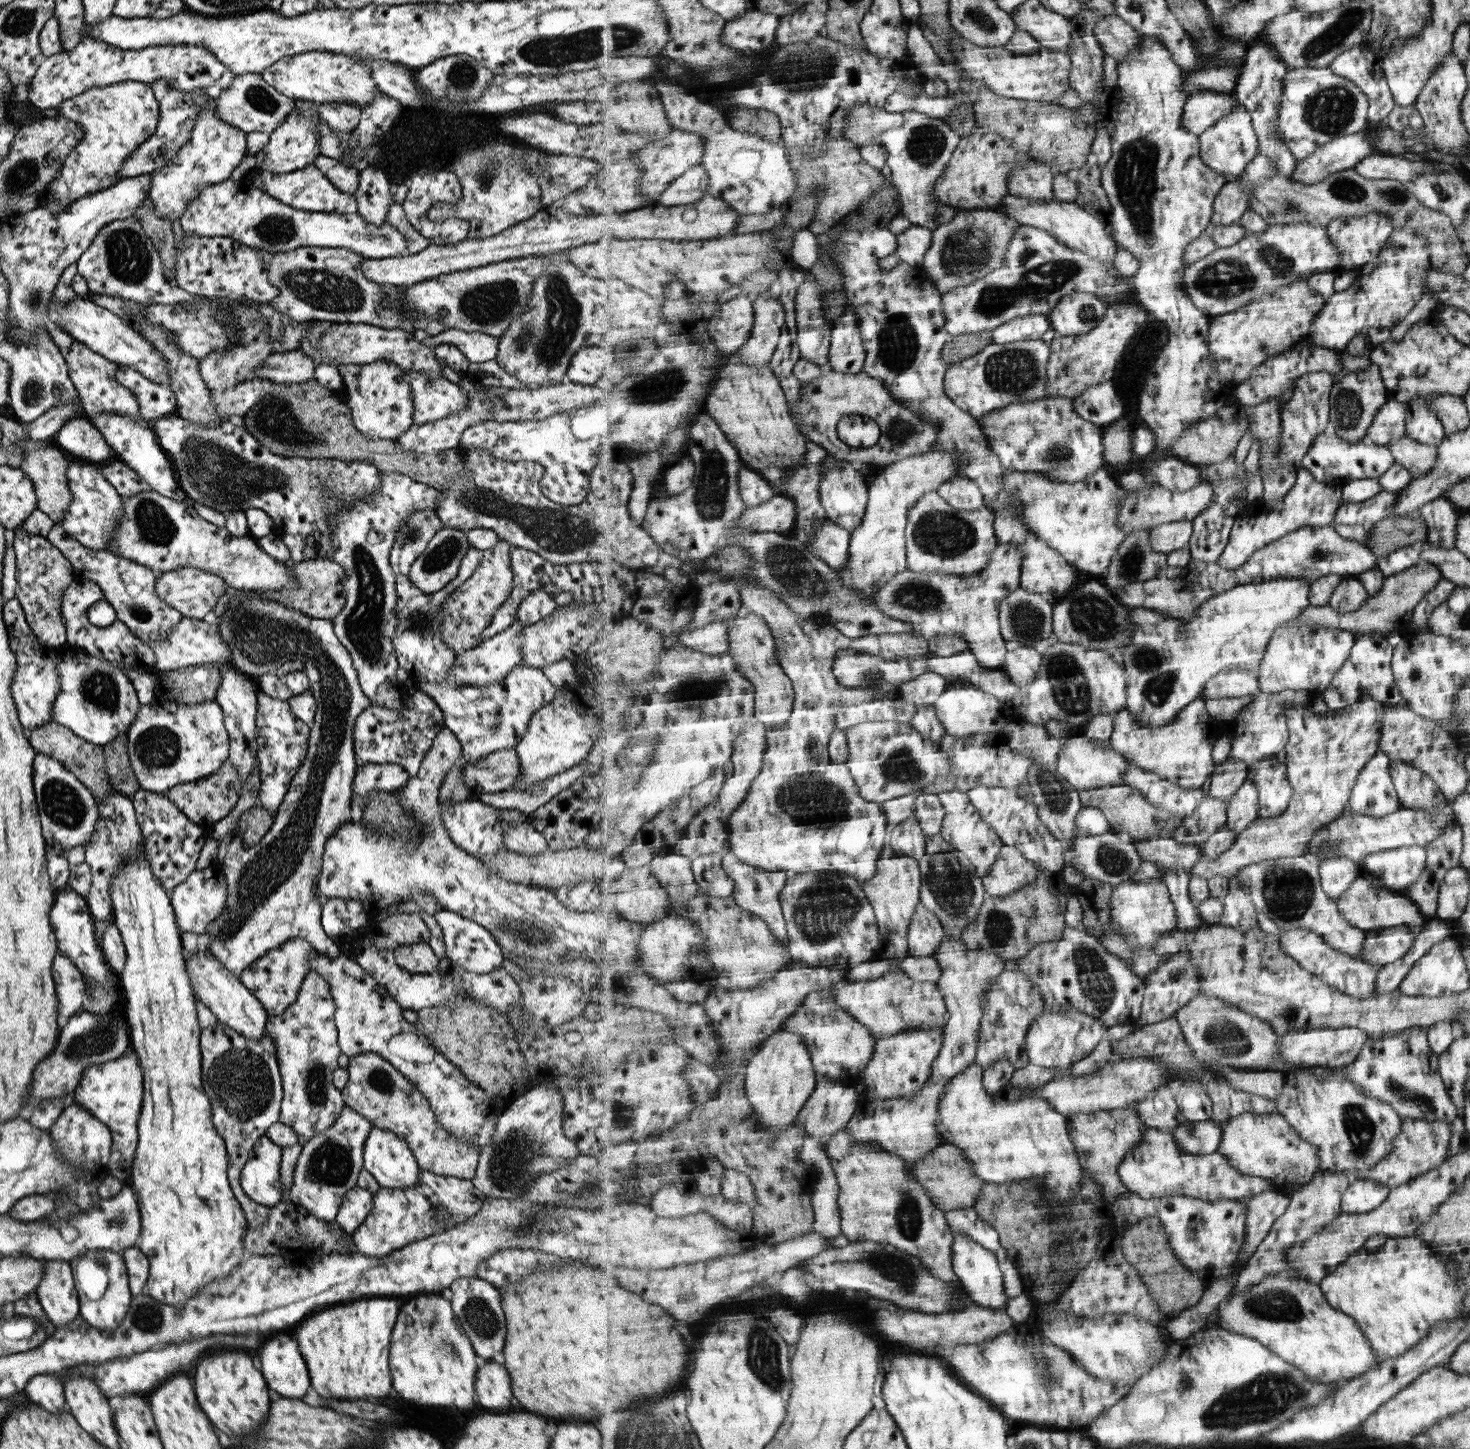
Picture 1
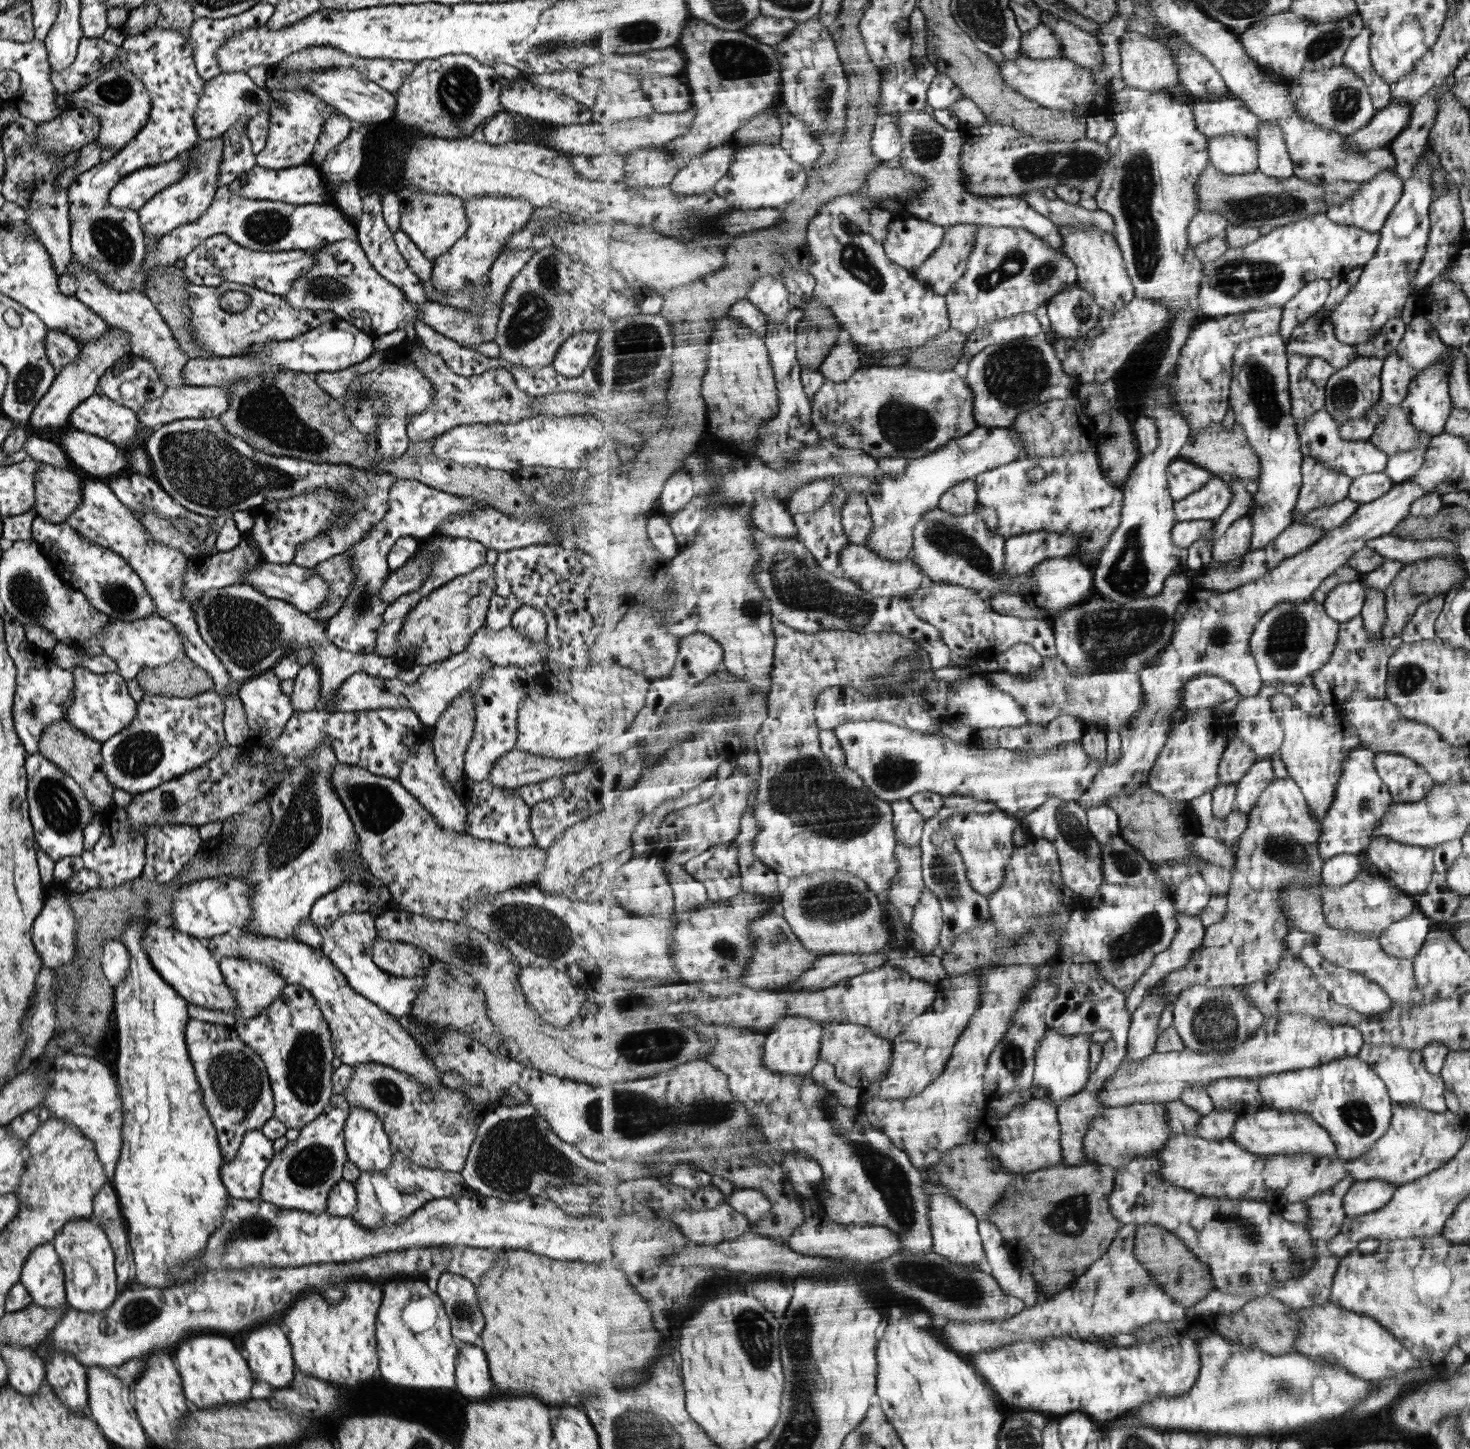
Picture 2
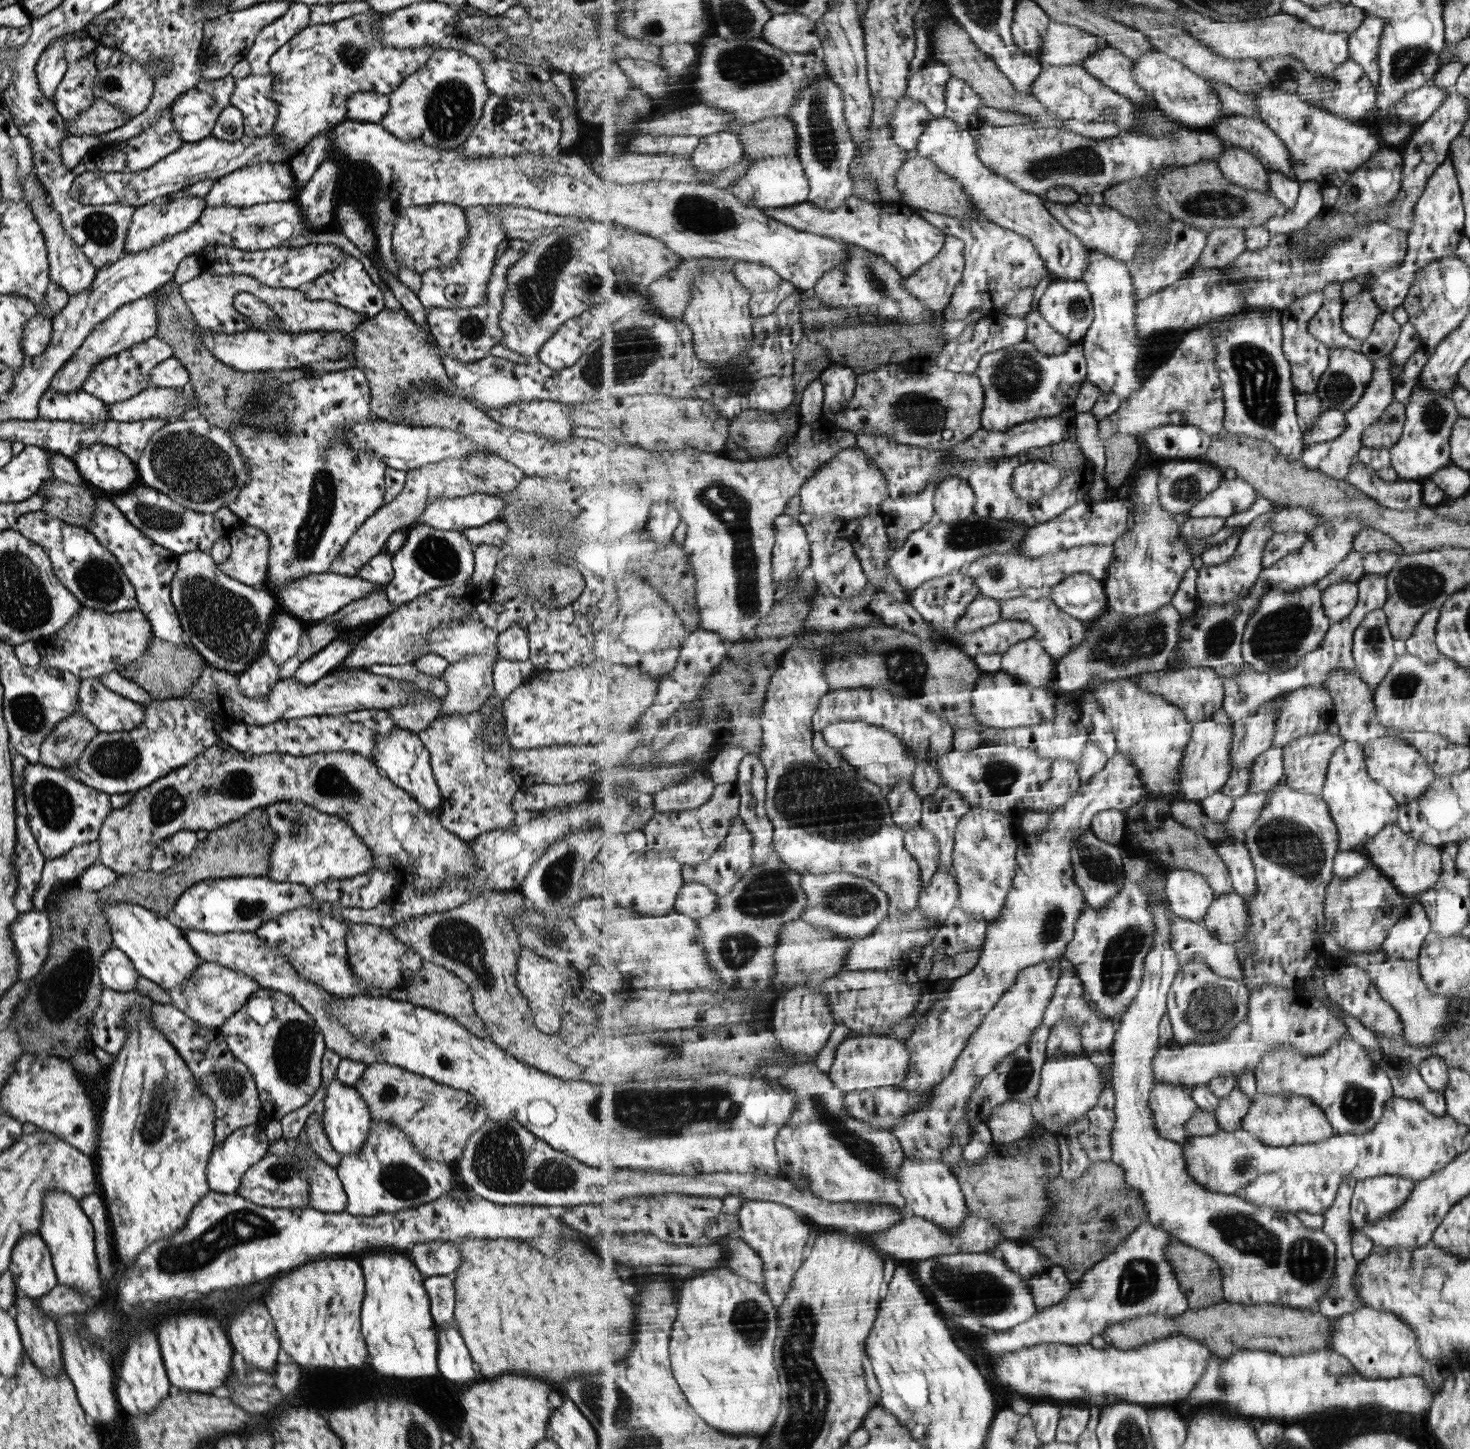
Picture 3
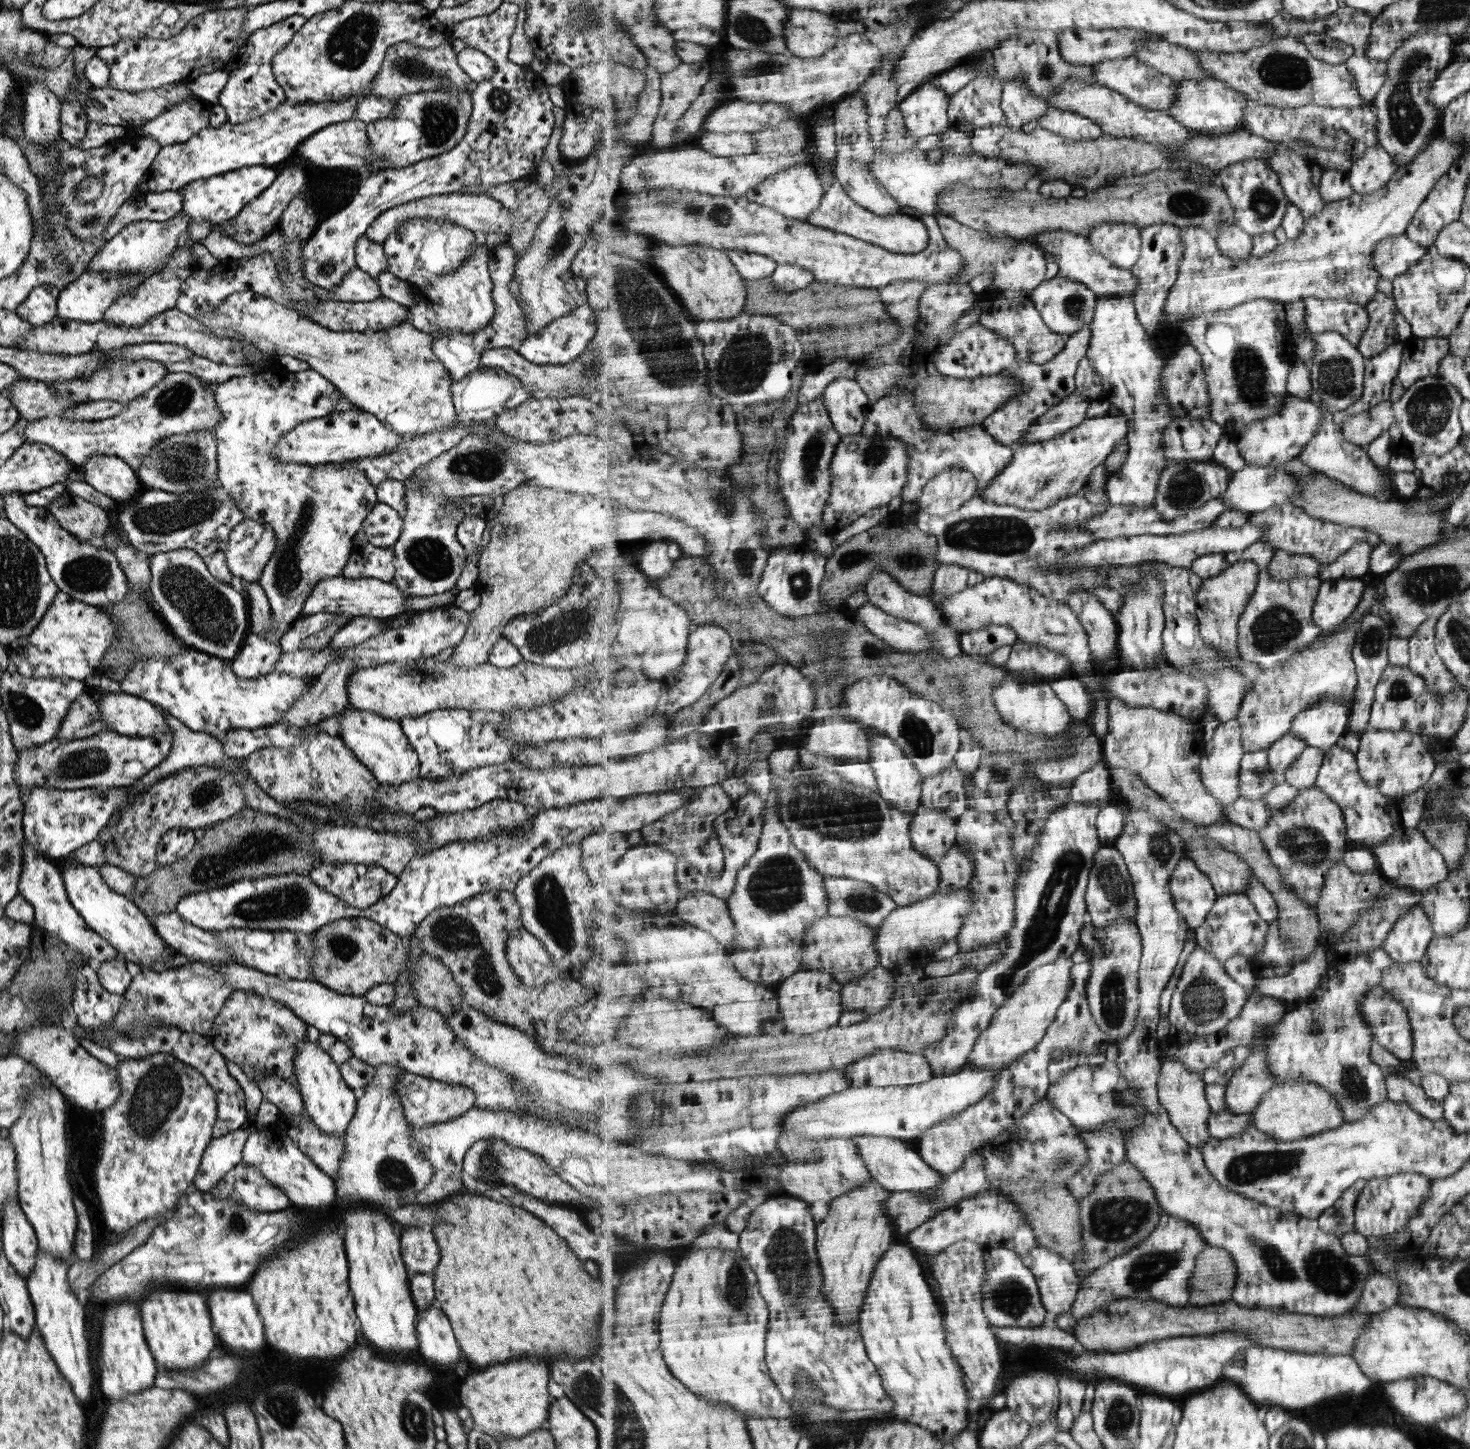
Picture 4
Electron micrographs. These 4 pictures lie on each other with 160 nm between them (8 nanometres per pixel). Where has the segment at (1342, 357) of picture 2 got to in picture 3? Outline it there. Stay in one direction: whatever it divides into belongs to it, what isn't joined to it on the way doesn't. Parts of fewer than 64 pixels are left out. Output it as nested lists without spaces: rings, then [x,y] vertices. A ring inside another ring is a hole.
[[[1331,299],[1323,303],[1321,310],[1310,320],[1309,332],[1327,344],[1330,350],[1347,347],[1361,351],[1364,341],[1353,338],[1342,327],[1344,305],[1345,300],[1341,299]]]

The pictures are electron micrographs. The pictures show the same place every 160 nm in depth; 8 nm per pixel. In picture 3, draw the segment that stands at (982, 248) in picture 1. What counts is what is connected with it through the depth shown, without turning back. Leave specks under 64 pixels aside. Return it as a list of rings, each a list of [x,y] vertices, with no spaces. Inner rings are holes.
[[[946,235],[945,246],[941,252],[924,264],[913,274],[902,282],[902,285],[921,302],[924,302],[928,308],[932,308],[934,312],[943,312],[950,304],[952,296],[956,293],[958,284],[963,281],[963,274],[966,270],[966,261],[964,256],[965,242],[956,235]]]

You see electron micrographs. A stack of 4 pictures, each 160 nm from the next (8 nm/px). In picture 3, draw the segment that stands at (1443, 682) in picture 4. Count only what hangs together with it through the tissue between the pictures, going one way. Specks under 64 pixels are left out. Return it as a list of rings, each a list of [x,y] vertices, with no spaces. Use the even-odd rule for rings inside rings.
[[[1435,608],[1423,616],[1411,638],[1405,642],[1409,654],[1421,658],[1425,662],[1433,662],[1440,657],[1441,652],[1436,643],[1436,626],[1440,614],[1441,609]]]

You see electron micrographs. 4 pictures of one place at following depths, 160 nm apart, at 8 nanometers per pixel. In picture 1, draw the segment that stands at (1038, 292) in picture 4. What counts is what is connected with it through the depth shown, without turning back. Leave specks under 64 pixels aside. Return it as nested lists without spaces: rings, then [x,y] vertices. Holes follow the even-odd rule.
[[[1076,293],[1064,296],[1050,312],[1053,330],[1060,336],[1079,336],[1099,326],[1108,305],[1093,293]]]

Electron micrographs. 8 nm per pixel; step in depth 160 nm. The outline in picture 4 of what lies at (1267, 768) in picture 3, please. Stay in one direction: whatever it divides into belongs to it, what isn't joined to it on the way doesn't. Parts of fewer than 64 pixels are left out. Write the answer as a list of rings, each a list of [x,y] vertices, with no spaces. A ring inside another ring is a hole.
[[[1289,731],[1270,746],[1268,752],[1271,770],[1278,774],[1279,781],[1286,780],[1287,769],[1299,759],[1308,745],[1306,740]]]

